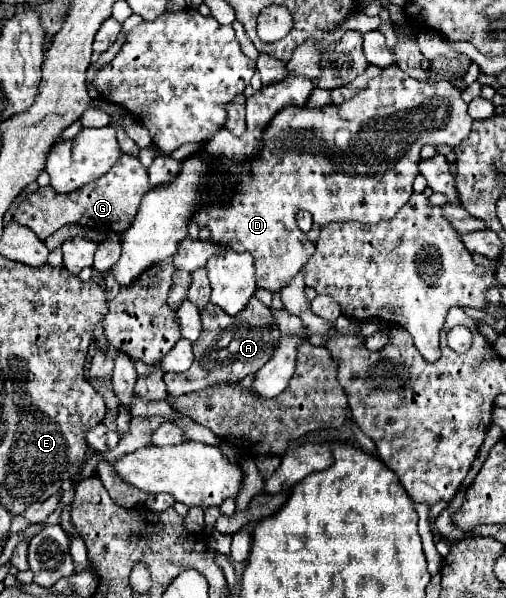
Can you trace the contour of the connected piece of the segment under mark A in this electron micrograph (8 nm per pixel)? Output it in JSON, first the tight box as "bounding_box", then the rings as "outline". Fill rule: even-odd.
{"bounding_box":[164,297,280,395],"outline":[[[252,297],[244,311],[238,315],[226,315],[214,303],[208,303],[202,311],[202,331],[208,331],[208,347],[200,339],[200,359],[186,373],[166,373],[164,383],[170,395],[184,395],[192,391],[206,389],[214,383],[238,383],[246,375],[256,373],[272,355],[276,341],[280,339],[280,329],[276,327],[270,309]]]}

